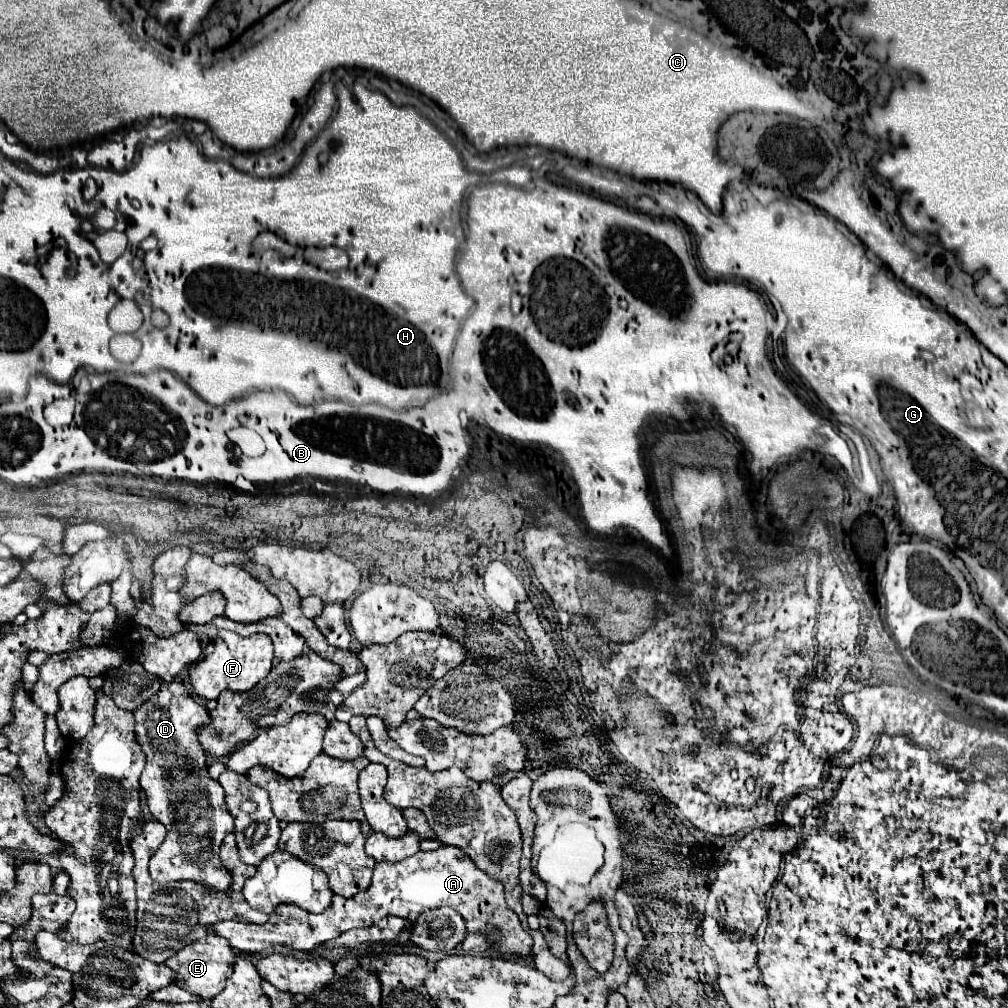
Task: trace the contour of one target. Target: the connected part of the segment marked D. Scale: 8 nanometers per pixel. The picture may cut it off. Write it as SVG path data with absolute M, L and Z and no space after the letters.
M175 681L163 683L161 691L135 711L135 735L143 747L143 753L147 755L147 763L141 773L141 789L147 797L151 815L167 829L165 841L149 861L149 873L159 883L191 879L225 891L231 885L231 873L219 861L219 845L227 833L233 833L233 817L225 807L221 785L207 773L205 751L201 745L197 745L197 729L201 729L201 725L209 725L209 713L185 691L181 683Z

